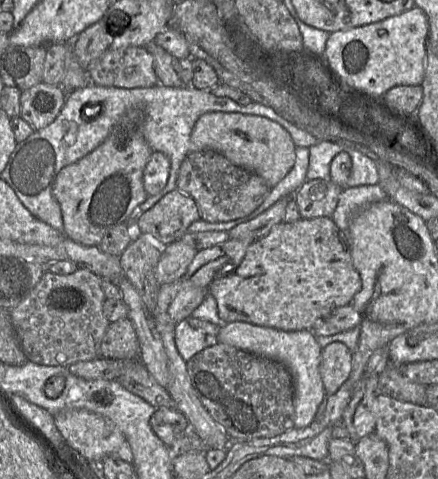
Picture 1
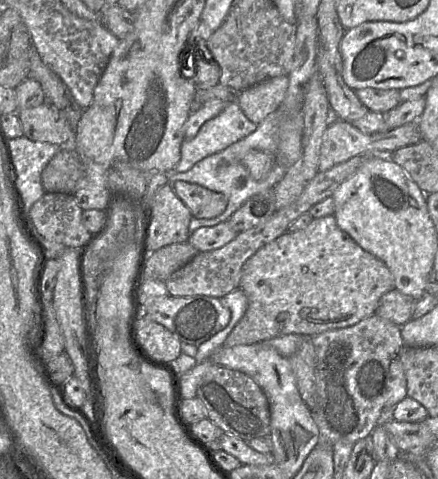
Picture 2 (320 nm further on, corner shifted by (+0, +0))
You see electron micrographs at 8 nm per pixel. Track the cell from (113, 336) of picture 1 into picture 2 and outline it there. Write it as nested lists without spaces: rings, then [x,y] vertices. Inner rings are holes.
[[[141,318],[136,327],[137,338],[154,358],[176,361],[181,355],[181,341],[161,324]]]

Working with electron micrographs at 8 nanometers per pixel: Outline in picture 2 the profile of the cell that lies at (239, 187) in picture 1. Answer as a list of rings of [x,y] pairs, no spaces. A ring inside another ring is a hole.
[[[175,181],[171,183],[171,186],[177,197],[195,218],[215,218],[222,214],[227,207],[227,197],[220,192],[185,181]]]

